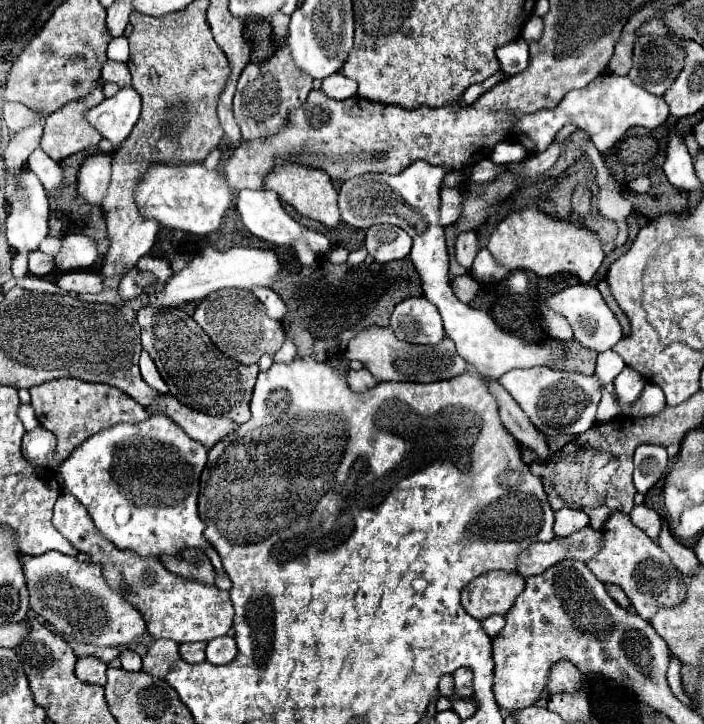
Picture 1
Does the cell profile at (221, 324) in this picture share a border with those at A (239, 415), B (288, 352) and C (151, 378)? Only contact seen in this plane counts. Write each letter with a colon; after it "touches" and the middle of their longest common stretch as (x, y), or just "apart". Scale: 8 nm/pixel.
A: touches (217, 346)
B: touches (280, 347)
C: apart

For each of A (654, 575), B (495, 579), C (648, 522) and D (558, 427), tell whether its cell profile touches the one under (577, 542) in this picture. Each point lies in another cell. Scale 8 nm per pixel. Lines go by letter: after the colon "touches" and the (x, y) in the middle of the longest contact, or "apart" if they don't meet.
A: touches (600, 546)
B: touches (521, 574)
C: apart
D: apart

